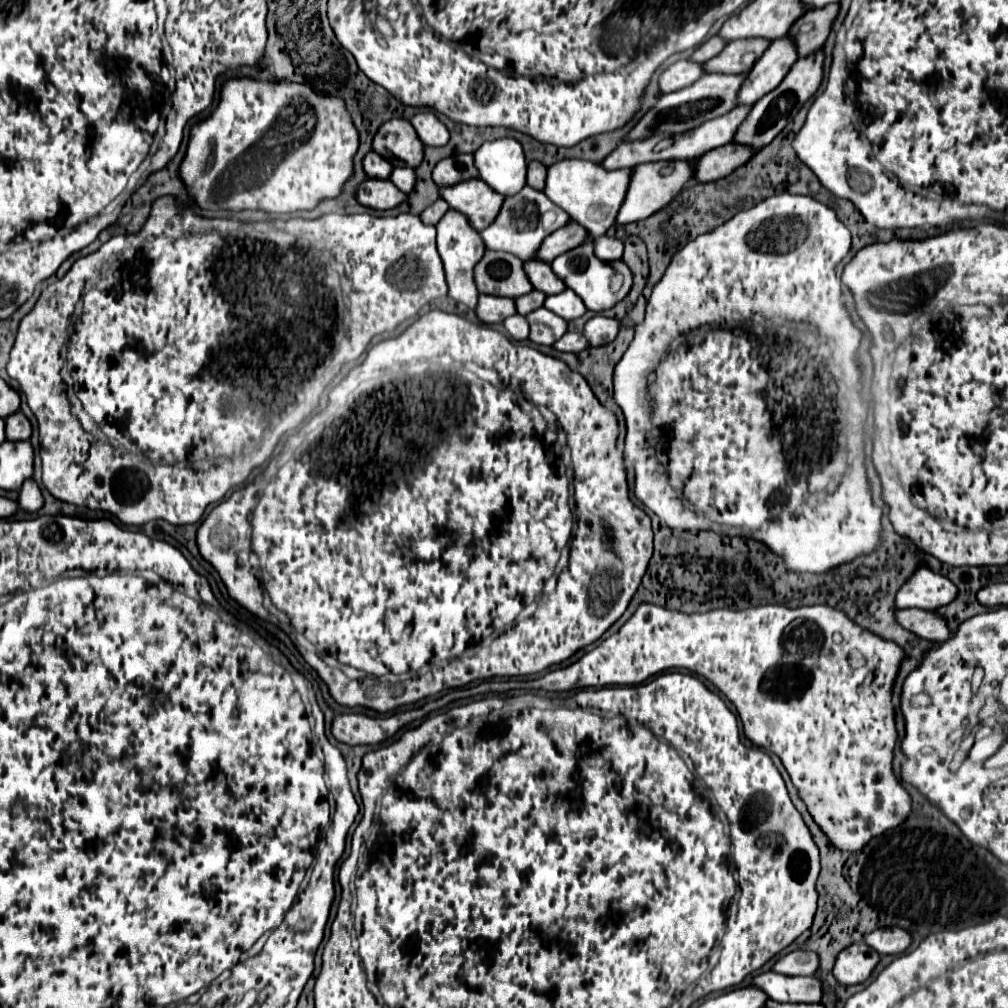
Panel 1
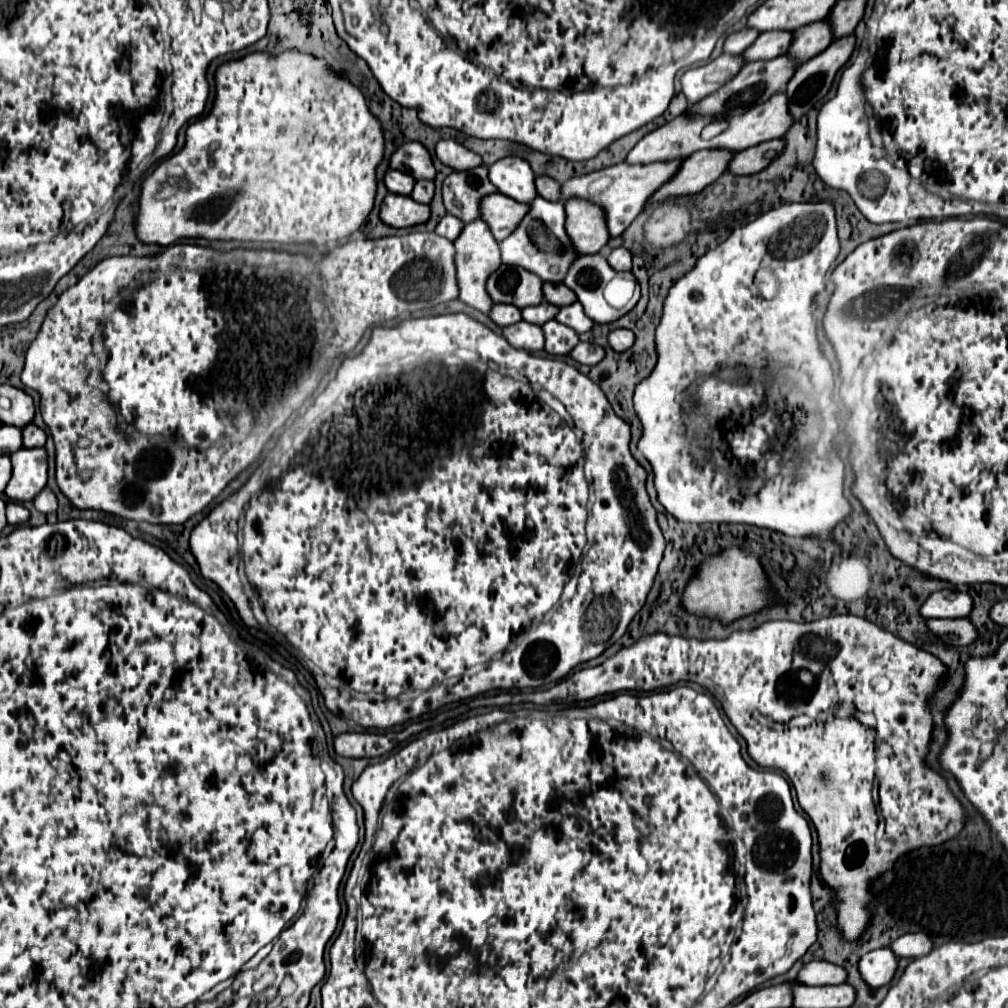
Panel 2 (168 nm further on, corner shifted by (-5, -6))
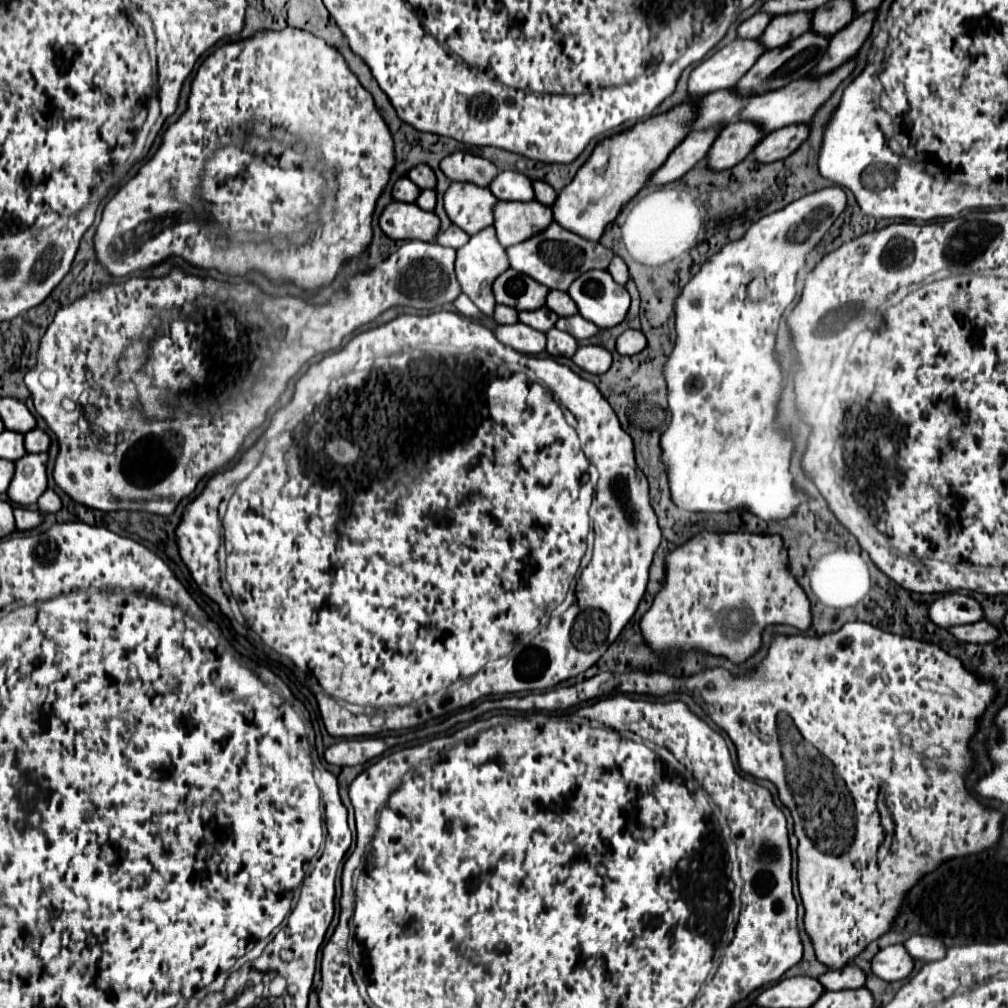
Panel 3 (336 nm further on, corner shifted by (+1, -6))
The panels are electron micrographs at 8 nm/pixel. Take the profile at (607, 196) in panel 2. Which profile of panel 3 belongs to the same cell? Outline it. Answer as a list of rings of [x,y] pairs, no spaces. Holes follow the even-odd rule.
[[[691,132],[667,158],[667,162],[651,176],[649,184],[667,184],[679,180],[685,172],[689,172],[697,162],[701,162],[719,132]]]

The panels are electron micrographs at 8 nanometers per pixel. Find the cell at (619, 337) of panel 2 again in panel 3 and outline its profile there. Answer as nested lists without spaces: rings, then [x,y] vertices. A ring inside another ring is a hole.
[[[625,330],[617,340],[619,354],[639,354],[647,346],[647,338],[641,330]]]

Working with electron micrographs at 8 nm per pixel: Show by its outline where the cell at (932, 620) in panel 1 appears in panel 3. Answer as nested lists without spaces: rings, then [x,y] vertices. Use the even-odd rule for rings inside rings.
[[[987,620],[975,622],[975,624],[965,624],[965,626],[953,626],[949,628],[949,632],[963,642],[975,642],[975,644],[983,644],[983,642],[993,642],[999,636],[999,630],[989,624]]]

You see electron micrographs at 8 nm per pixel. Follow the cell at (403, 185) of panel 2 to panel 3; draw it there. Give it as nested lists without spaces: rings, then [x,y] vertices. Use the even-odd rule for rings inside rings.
[[[401,178],[393,186],[393,198],[399,202],[415,202],[419,198],[419,192],[421,190],[415,184],[411,184],[409,178]]]

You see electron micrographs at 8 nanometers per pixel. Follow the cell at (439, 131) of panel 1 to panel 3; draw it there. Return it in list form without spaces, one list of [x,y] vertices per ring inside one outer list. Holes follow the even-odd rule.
[[[455,152],[447,156],[441,162],[441,170],[451,182],[471,182],[479,184],[481,188],[487,188],[499,174],[493,162],[469,152]]]

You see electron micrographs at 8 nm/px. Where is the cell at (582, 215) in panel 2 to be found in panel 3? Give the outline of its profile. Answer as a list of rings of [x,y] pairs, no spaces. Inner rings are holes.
[[[689,96],[669,112],[651,116],[613,138],[597,142],[587,162],[579,168],[571,184],[559,192],[551,206],[555,222],[587,240],[599,240],[605,226],[617,218],[621,208],[649,182],[651,174],[665,164],[673,148],[685,140],[687,120],[691,120],[691,100],[699,98]]]

